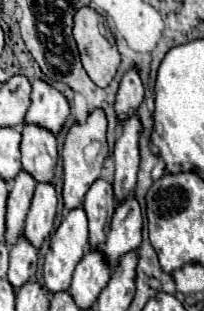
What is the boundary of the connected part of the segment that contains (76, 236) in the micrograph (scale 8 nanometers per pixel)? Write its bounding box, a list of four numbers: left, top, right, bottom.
[44,207,88,293]

